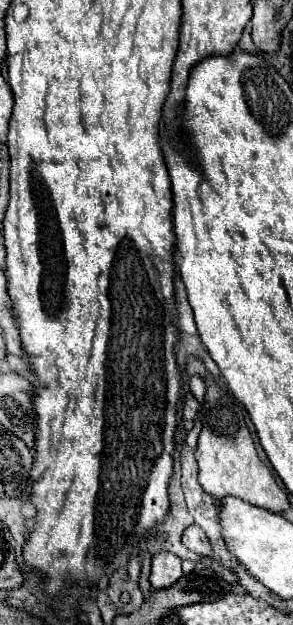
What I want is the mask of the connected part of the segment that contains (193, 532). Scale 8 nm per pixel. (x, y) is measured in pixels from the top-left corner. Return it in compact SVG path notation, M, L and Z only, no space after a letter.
M192 524L192 526L188 526L188 528L184 530L184 534L182 534L182 544L184 544L188 550L198 552L200 556L210 556L210 542L208 542L204 530L202 530L200 526L196 526L196 524Z

